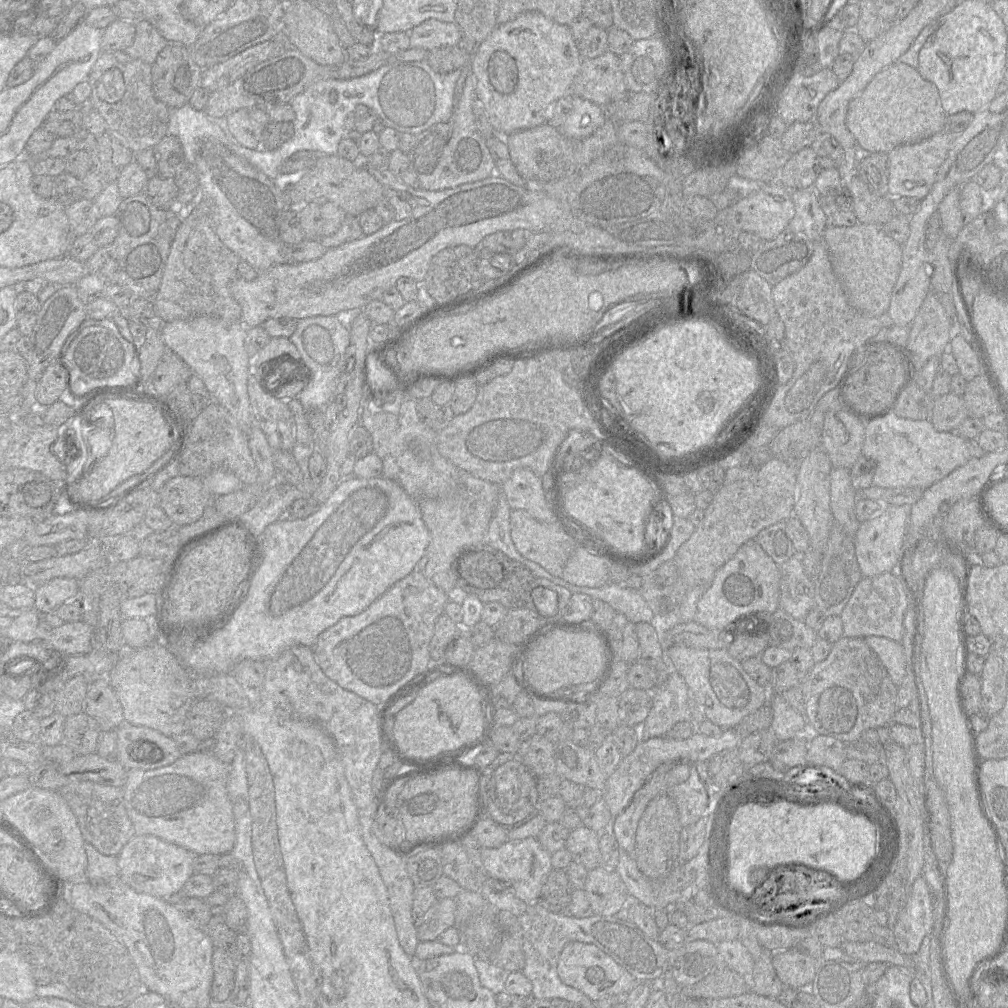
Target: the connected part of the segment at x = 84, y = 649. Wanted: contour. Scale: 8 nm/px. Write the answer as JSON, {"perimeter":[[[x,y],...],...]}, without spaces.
{"perimeter":[[[82,620],[65,622],[62,626],[51,628],[48,631],[48,637],[42,642],[64,655],[87,654],[94,648],[94,631],[95,628]]]}

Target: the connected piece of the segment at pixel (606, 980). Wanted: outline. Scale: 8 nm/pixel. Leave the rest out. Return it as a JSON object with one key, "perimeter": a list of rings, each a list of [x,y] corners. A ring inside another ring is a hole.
{"perimeter":[[[578,941],[564,946],[558,959],[557,973],[564,984],[579,990],[592,1002],[607,996],[626,995],[638,983],[623,966],[597,946]]]}

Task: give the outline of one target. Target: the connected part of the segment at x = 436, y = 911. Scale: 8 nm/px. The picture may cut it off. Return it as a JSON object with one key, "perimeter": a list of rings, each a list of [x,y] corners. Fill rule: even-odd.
{"perimeter":[[[454,898],[437,899],[426,912],[423,923],[417,927],[419,941],[433,941],[448,928],[455,925],[456,900]]]}

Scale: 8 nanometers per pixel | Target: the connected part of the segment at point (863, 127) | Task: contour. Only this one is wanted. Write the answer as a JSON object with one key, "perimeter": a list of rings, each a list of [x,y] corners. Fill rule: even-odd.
{"perimeter":[[[895,62],[878,72],[864,90],[850,101],[845,124],[862,149],[869,153],[888,153],[897,146],[916,143],[945,130],[946,116],[937,87],[925,80],[917,68]]]}

